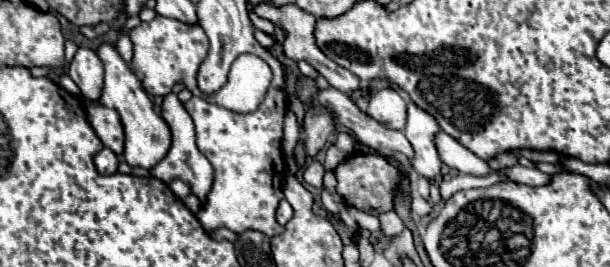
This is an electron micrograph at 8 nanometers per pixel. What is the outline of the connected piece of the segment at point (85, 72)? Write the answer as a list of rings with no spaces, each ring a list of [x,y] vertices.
[[[86,47],[78,49],[72,63],[70,63],[68,75],[80,87],[80,91],[86,99],[94,101],[94,99],[100,97],[104,67],[102,67],[100,57],[96,55],[96,51],[86,49]]]

